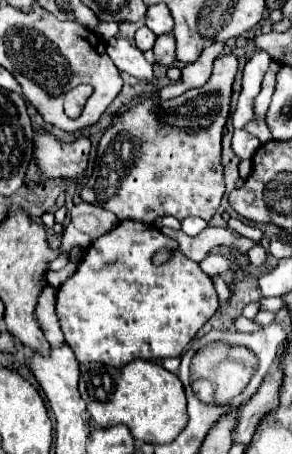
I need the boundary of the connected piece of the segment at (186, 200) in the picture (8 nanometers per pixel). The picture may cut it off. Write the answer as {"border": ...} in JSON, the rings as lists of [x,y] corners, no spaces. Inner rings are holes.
{"border":[[[221,55],[215,59],[213,75],[203,87],[185,91],[183,95],[171,101],[161,101],[159,95],[141,97],[123,113],[115,113],[111,127],[103,133],[99,141],[95,169],[81,189],[81,199],[85,203],[91,203],[115,213],[121,221],[133,219],[133,221],[153,225],[157,219],[165,215],[173,215],[177,219],[197,215],[209,221],[215,215],[219,201],[225,193],[223,165],[221,165],[221,135],[223,135],[225,121],[229,117],[229,103],[231,103],[235,73],[237,73],[237,57]],[[173,123],[203,123],[203,129],[189,131]]]}

